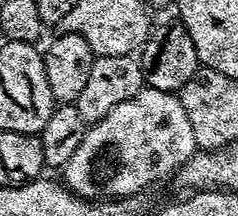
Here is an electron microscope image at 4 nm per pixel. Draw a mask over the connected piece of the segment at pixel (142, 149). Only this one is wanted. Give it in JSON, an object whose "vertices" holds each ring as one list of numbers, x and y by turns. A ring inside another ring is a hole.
{"vertices":[[143,87,139,93,132,95,132,99,124,99,124,103,119,103,117,107,112,107,112,111,108,111,108,115,104,115,104,119,93,122,87,128,84,139,80,139,80,147,76,147,76,151,72,155,72,159,68,159,68,163,63,165,60,170,61,180,71,193,75,193,78,197,87,199,121,199,123,197,138,197,142,195,149,185,154,185,157,181,162,181,165,177,173,178,178,172,178,168,183,165,187,159,198,149,196,143,196,135,192,135,192,123,188,123,188,114,184,112,182,99,178,93,165,93,164,91,156,91,149,87]]}

